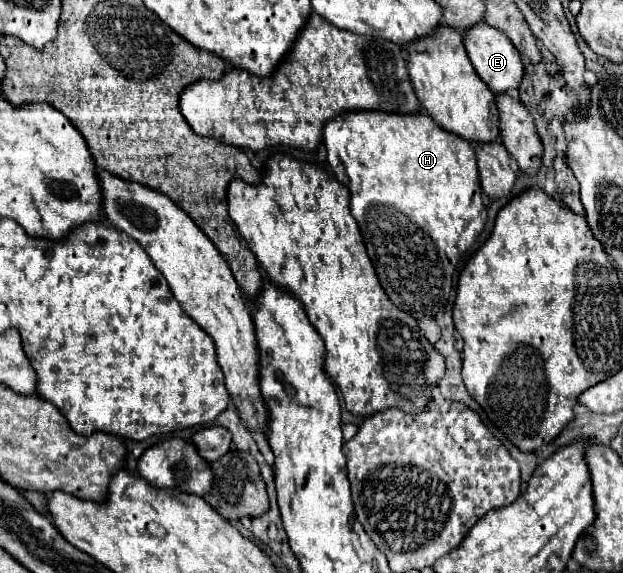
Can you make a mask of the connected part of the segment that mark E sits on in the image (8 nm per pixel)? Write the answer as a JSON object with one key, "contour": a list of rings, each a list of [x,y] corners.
{"contour":[[[477,23],[475,31],[467,31],[467,35],[463,35],[463,41],[465,41],[467,55],[477,71],[477,75],[487,83],[487,87],[493,93],[501,93],[501,91],[519,87],[521,77],[523,77],[523,63],[521,63],[521,57],[519,57],[519,51],[515,49],[515,45],[501,31],[495,31],[495,27],[487,25],[487,23]]]}

